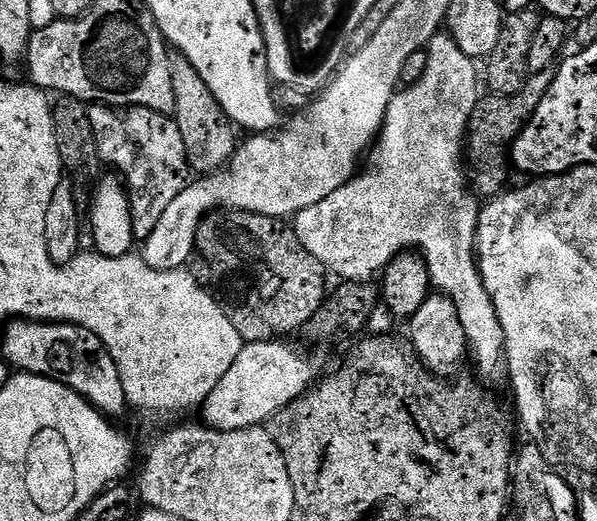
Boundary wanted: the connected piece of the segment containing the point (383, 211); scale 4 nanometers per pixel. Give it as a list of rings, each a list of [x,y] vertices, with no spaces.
[[[450,33],[435,34],[425,49],[427,63],[421,80],[395,93],[385,112],[383,129],[379,131],[373,146],[375,170],[364,169],[351,181],[337,188],[333,196],[325,196],[321,204],[313,204],[313,208],[305,208],[300,214],[294,215],[293,229],[297,240],[305,244],[307,251],[324,268],[334,277],[336,274],[343,278],[339,280],[347,282],[374,279],[374,274],[375,277],[382,275],[384,268],[398,254],[418,251],[427,264],[427,271],[431,273],[432,287],[440,295],[450,297],[456,305],[467,337],[469,358],[475,361],[476,372],[488,382],[488,387],[499,386],[502,382],[504,385],[509,378],[505,361],[507,341],[489,292],[483,287],[483,277],[479,274],[477,243],[481,202],[469,185],[469,174],[465,169],[465,143],[473,108],[481,97],[481,74],[475,71],[476,59],[465,56]]]

